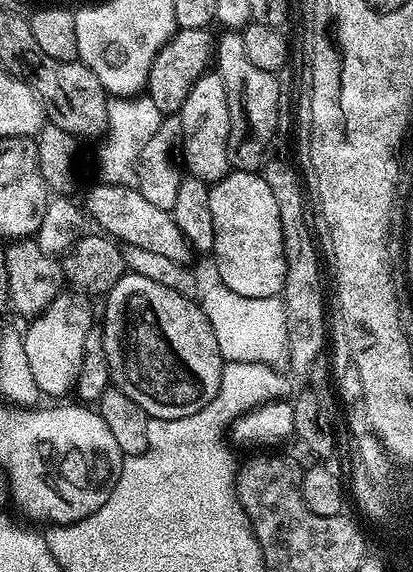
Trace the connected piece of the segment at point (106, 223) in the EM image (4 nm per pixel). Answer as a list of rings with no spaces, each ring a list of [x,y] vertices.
[[[100,182],[87,195],[85,211],[93,220],[100,232],[106,233],[110,238],[122,244],[137,249],[150,249],[153,253],[161,253],[169,257],[169,261],[177,261],[184,265],[190,264],[193,258],[191,242],[177,229],[170,211],[153,205],[141,197],[138,187]]]

